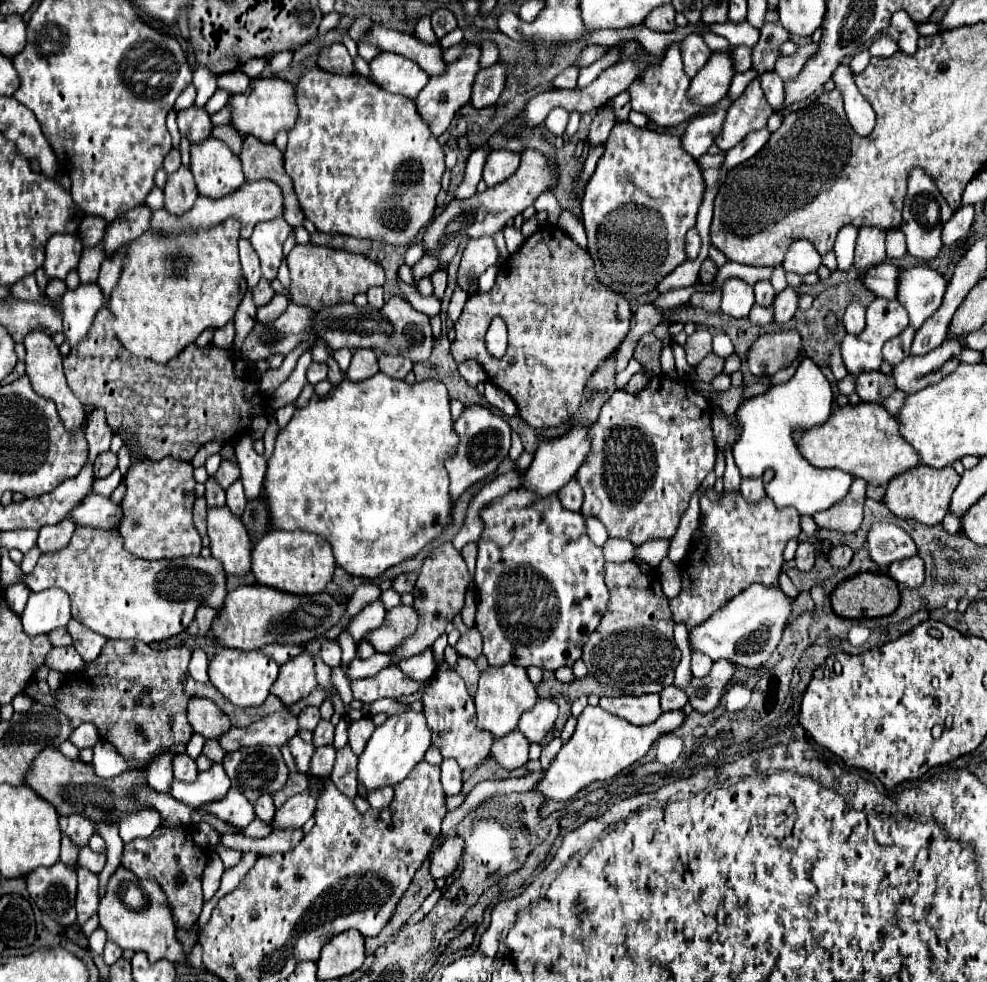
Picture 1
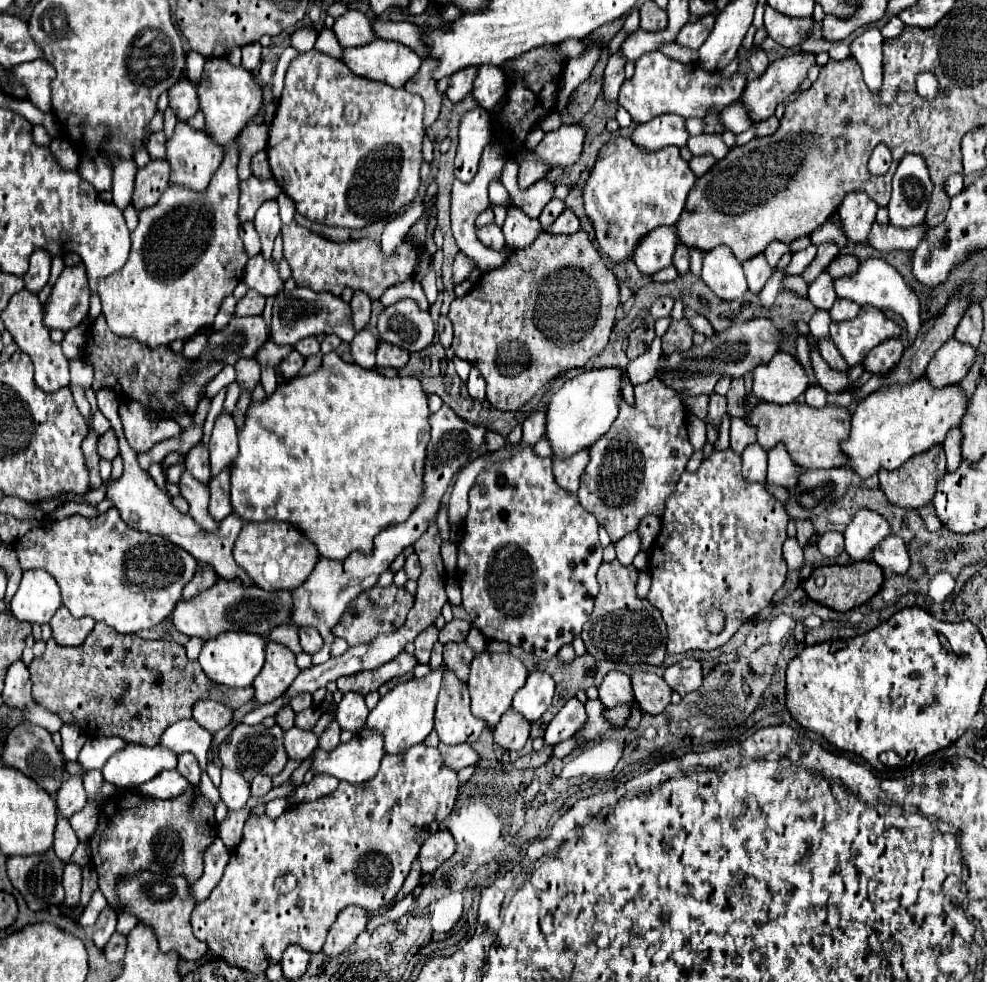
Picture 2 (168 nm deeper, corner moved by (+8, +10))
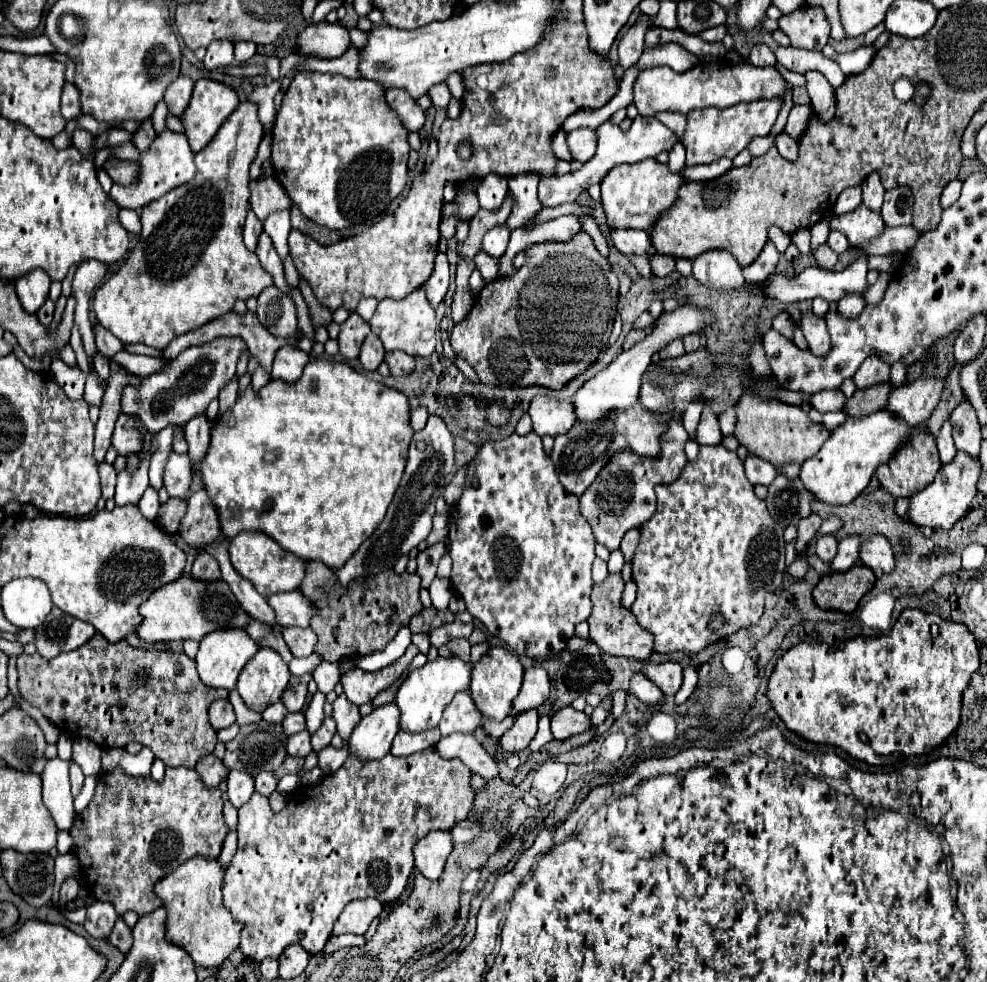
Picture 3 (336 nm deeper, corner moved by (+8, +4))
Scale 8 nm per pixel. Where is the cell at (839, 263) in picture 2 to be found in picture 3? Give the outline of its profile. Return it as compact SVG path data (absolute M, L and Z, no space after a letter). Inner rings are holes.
M826 244L818 248L818 252L814 254L814 258L816 258L816 264L818 264L820 268L824 268L824 270L834 270L834 266L836 266L836 262L838 262L836 252L832 252Z

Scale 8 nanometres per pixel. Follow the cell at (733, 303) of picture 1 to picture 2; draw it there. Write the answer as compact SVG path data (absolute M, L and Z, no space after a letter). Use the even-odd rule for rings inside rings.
M716 246L704 254L702 280L724 300L740 298L748 290L743 266L726 246Z

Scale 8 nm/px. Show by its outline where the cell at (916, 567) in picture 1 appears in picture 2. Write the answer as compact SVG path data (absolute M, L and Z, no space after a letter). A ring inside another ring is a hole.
M890 534L886 536L874 550L872 550L872 560L880 566L886 568L894 574L904 574L910 566L910 558L906 552L906 546L900 536Z

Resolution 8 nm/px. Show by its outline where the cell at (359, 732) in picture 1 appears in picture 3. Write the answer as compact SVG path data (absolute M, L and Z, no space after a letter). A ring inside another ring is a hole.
M344 694L336 698L336 702L332 704L334 706L334 714L332 718L336 720L336 728L338 728L338 734L342 736L342 740L348 740L352 728L360 722L360 712L358 712L358 706L352 704Z

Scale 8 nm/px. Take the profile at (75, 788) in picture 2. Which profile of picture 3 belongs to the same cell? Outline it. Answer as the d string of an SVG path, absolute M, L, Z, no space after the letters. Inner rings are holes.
M72 764L72 772L70 772L70 784L72 784L72 794L74 798L80 794L82 786L84 786L84 774L78 768L78 764Z

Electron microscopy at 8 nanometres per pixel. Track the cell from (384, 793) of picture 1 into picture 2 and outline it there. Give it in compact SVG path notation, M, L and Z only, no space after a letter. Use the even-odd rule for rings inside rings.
M364 726L350 742L338 744L336 750L314 752L312 772L332 774L346 782L368 782L374 778L384 756L384 738L378 730Z

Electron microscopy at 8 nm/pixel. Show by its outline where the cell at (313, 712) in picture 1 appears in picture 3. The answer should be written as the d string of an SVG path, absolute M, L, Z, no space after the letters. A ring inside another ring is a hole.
M294 684L294 686L284 690L280 700L288 708L288 712L302 712L302 708L306 704L306 698L308 698L306 684Z

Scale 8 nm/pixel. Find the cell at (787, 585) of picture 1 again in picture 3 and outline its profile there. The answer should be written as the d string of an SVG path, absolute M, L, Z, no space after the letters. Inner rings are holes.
M856 564L848 572L832 572L822 576L814 588L814 602L822 610L854 612L862 596L872 590L874 582L874 572L864 564Z

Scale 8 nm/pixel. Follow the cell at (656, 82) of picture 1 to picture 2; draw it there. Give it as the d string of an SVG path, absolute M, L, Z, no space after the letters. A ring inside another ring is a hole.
M648 52L636 62L636 72L620 88L618 104L624 106L634 122L650 122L656 114L678 114L682 118L702 118L708 108L726 108L734 104L746 86L746 76L740 72L724 78L720 72L706 72L700 64L680 64L662 52Z

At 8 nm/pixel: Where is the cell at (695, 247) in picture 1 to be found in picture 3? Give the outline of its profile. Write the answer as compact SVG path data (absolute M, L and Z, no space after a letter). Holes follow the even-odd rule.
M610 230L612 244L626 256L646 256L646 260L652 260L656 256L656 250L652 248L652 238L644 230Z

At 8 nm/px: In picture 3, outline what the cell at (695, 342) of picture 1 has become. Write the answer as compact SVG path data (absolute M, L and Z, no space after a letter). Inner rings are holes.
M676 338L672 340L672 344L668 344L666 348L660 350L660 358L666 360L666 358L676 358L676 356L682 356L684 354L684 342L682 338Z

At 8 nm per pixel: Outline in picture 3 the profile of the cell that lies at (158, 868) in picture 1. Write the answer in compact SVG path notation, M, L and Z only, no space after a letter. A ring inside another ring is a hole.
M180 766L166 768L166 776L162 784L156 784L152 778L128 778L122 772L114 774L98 774L98 788L94 800L88 804L84 812L80 812L70 828L74 838L74 854L86 856L86 878L98 900L110 902L118 914L128 910L138 916L152 910L152 886L156 880L168 876L180 864L190 860L192 856L218 858L224 836L228 828L222 818L222 798L218 788L206 788L196 774L196 770ZM78 832L86 834L84 844L78 850Z

